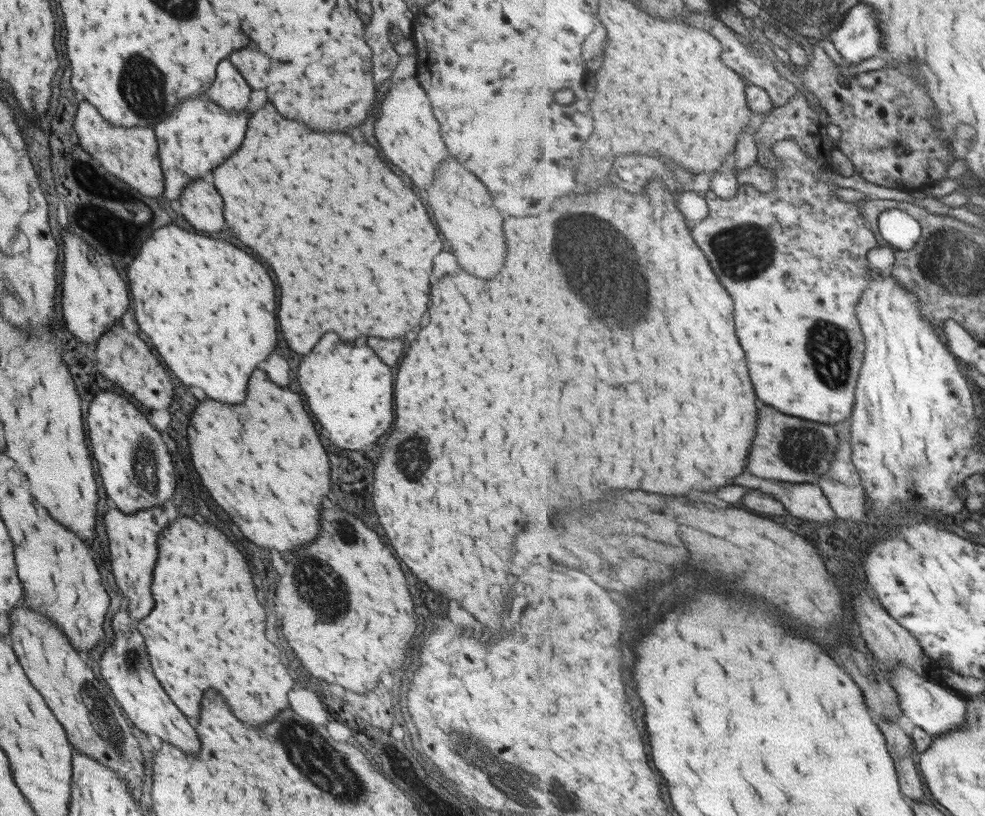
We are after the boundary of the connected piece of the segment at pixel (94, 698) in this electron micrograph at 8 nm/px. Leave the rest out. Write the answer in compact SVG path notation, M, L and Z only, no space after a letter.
M22 598L13 607L9 620L9 640L17 662L31 686L41 695L43 702L63 728L70 748L114 770L124 780L131 795L137 797L143 782L143 758L137 741L129 731L129 724L105 681L95 678L87 658L70 645L54 622L45 620L40 612L26 606L23 608Z

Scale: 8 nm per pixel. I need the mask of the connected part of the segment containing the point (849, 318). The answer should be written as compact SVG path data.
M795 139L777 141L771 146L771 150L781 164L781 167L774 170L774 176L777 176L776 189L770 193L762 193L751 184L742 185L738 194L728 199L709 190L705 194L710 208L709 214L705 220L695 224L692 235L697 244L701 244L705 254L709 256L713 268L717 264L717 272L719 272L721 280L725 280L725 284L729 284L727 288L729 288L729 292L733 292L733 298L737 300L737 336L741 336L741 344L743 344L747 360L749 360L749 372L753 376L753 384L755 384L757 394L761 396L761 400L765 404L771 404L771 406L779 408L785 414L833 425L837 424L837 422L843 422L847 418L851 419L851 414L854 411L859 370L862 369L861 366L864 366L866 353L865 335L861 328L861 321L857 316L856 310L858 308L856 306L864 290L870 285L873 278L872 272L875 271L869 264L868 254L873 248L877 248L882 243L882 240L878 240L876 237L877 234L869 226L866 216L857 202L852 203L841 200L835 194L835 190L839 186L835 182L829 182L827 178L819 178L819 174L835 172L832 166L826 166L825 163L814 159L803 147L799 146Z

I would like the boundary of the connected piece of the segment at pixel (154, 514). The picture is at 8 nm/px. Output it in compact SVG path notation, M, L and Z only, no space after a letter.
M109 508L104 514L103 526L108 538L109 564L115 584L121 592L126 611L133 620L141 620L153 608L153 600L149 594L151 570L157 554L157 537L167 526L167 516L163 508L145 508L141 512L125 514L116 508Z

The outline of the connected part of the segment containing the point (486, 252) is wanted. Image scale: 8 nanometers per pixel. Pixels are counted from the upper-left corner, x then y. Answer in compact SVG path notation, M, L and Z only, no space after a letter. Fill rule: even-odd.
M447 157L437 167L437 176L427 186L427 202L431 208L431 218L439 228L441 236L451 244L451 250L461 268L479 278L495 276L501 270L505 258L505 242L501 232L501 216L491 204L487 188L461 163ZM441 188L441 190L431 190Z

